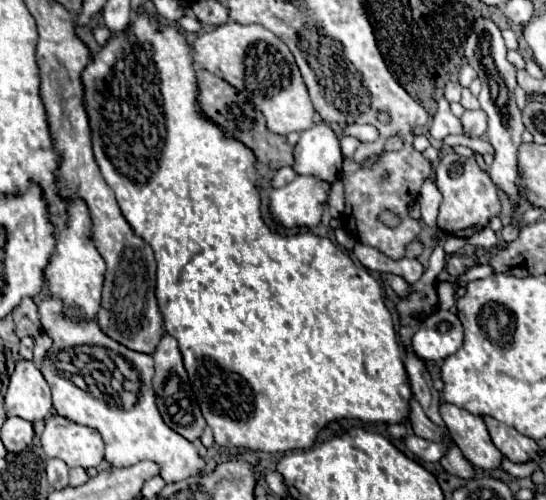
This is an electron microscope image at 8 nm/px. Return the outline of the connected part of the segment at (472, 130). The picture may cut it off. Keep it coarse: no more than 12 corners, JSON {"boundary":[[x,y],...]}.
{"boundary":[[482,109],[464,111],[464,133],[482,137],[488,119]]}

